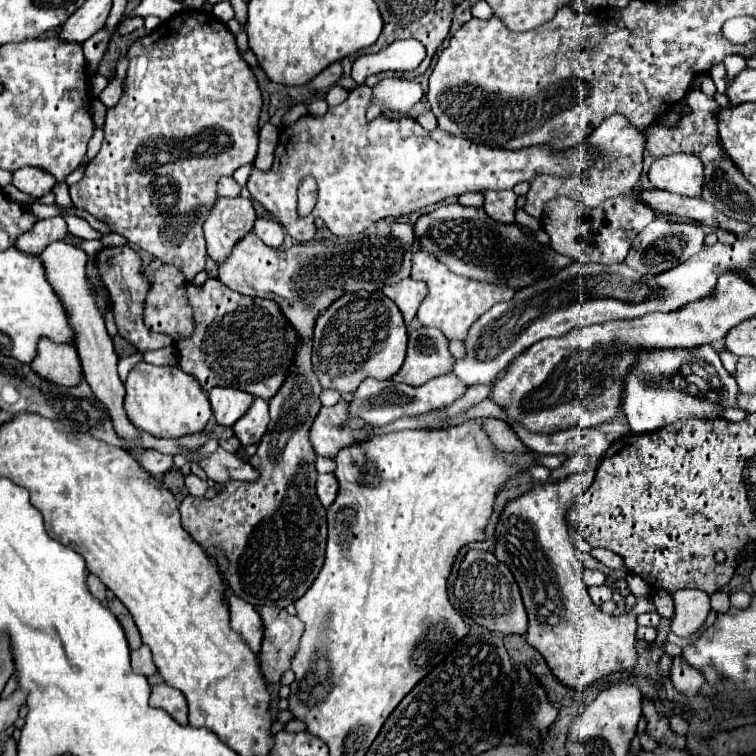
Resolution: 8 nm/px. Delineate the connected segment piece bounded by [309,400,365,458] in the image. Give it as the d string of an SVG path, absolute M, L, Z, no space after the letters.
M343 400L331 408L323 406L313 420L313 426L309 430L309 442L319 456L333 458L339 448L359 442L357 438L353 438L353 430L365 426L365 422L347 418L347 406L349 404Z

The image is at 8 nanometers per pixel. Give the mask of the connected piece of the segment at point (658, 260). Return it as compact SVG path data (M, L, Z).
M653 220L633 242L625 264L641 274L661 274L665 270L671 270L673 266L685 262L693 254L697 254L703 248L705 232L699 224L693 222L671 222L671 220Z

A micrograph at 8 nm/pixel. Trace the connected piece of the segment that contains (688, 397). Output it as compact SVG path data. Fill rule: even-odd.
M699 346L697 350L641 350L637 360L623 380L619 406L635 434L655 432L671 422L693 416L713 420L719 410L735 406L739 388L721 366L721 358L713 346Z

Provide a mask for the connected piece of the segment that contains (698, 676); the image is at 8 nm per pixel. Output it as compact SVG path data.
M677 656L677 658L673 658L669 680L677 692L681 692L685 696L697 696L701 684L705 682L705 676L697 668L687 666L687 662L681 656Z

